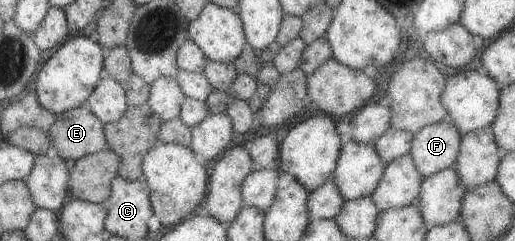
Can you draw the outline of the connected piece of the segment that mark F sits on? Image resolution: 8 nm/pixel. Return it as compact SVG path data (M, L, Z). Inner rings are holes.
M446 119L423 126L413 134L408 154L422 178L452 166L461 136Z

